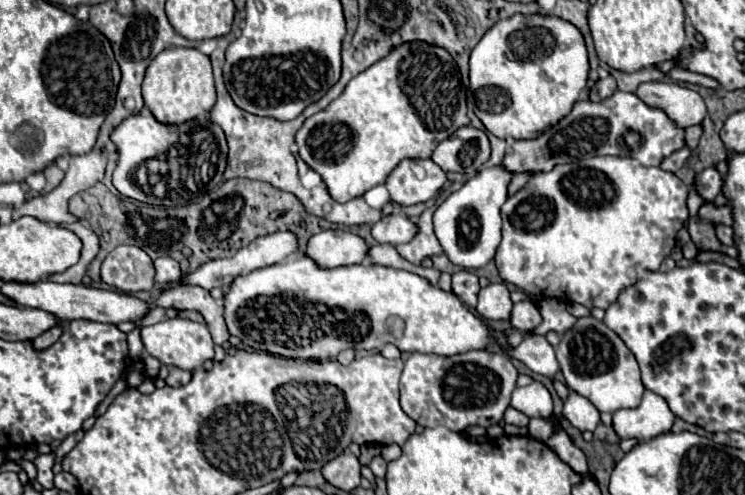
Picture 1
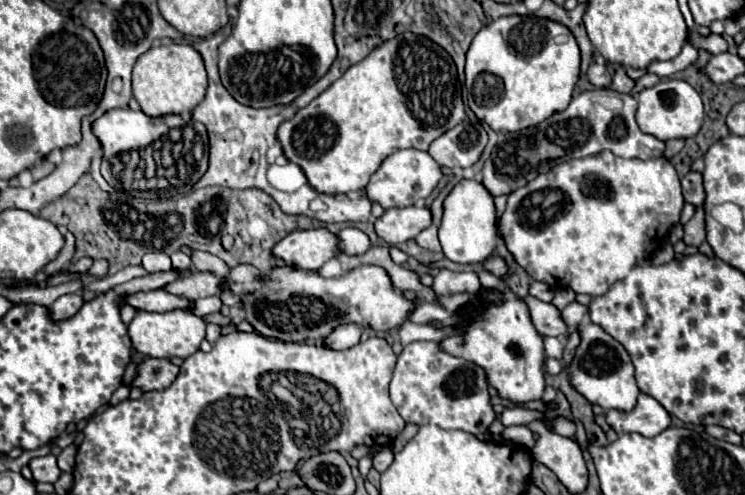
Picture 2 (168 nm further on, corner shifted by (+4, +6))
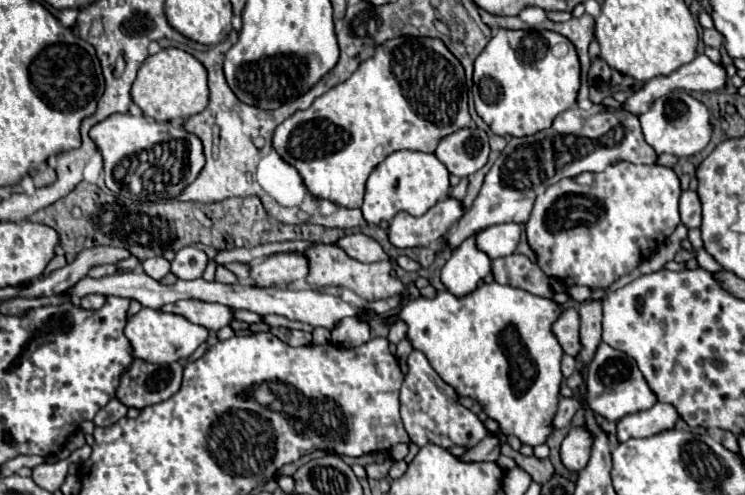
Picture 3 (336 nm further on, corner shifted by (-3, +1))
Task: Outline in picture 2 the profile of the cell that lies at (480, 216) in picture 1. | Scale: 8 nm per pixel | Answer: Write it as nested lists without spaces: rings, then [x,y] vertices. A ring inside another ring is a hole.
[[[463,178],[455,184],[455,188],[447,194],[445,202],[443,202],[443,220],[439,226],[439,242],[443,246],[443,254],[457,264],[479,264],[485,262],[491,252],[497,246],[497,210],[495,210],[495,198],[491,196],[491,192],[487,192],[487,188],[483,188],[483,182],[473,180],[473,178]]]

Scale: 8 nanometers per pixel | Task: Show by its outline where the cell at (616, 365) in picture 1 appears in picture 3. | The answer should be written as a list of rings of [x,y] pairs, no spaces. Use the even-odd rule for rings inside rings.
[[[600,343],[592,363],[588,365],[586,397],[584,397],[586,407],[594,409],[596,415],[602,415],[608,421],[620,421],[622,417],[626,417],[630,413],[650,409],[656,401],[658,399],[654,397],[654,391],[650,389],[650,385],[646,385],[646,379],[642,377],[636,361],[630,359],[622,351],[616,351],[610,345]]]

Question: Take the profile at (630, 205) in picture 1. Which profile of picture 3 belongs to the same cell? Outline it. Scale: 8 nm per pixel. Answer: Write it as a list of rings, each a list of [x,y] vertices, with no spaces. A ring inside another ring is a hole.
[[[618,163],[616,165],[616,175],[612,173],[582,173],[578,177],[572,179],[562,179],[560,183],[552,185],[544,195],[536,197],[532,215],[526,223],[526,235],[528,235],[528,243],[530,247],[536,251],[538,257],[538,265],[542,267],[542,271],[546,275],[558,277],[558,279],[566,279],[570,277],[570,285],[586,285],[590,289],[600,289],[600,287],[610,287],[616,277],[622,277],[626,273],[630,273],[634,267],[638,267],[644,257],[648,257],[666,237],[670,237],[676,229],[676,225],[680,223],[680,213],[678,213],[678,199],[680,199],[680,181],[676,177],[676,173],[668,167],[660,167],[660,165],[634,165],[634,163]]]

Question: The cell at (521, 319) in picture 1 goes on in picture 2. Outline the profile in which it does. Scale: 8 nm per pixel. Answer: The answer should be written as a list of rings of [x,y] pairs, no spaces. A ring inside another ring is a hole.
[[[525,296],[521,300],[527,304],[531,322],[535,324],[535,330],[541,336],[563,336],[563,334],[567,334],[567,326],[561,320],[561,314],[553,304],[541,302],[539,298],[533,298],[533,296]]]

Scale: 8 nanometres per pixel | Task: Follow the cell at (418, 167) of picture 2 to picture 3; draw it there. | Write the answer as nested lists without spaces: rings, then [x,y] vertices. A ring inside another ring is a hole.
[[[396,151],[372,169],[366,181],[362,215],[370,225],[378,225],[380,221],[392,221],[394,215],[400,211],[406,211],[410,215],[422,215],[438,201],[448,197],[448,177],[448,169],[432,153]]]

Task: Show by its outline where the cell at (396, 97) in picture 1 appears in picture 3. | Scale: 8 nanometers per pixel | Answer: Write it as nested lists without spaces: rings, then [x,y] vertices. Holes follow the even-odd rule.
[[[396,37],[378,45],[368,61],[364,61],[344,83],[314,99],[310,109],[296,111],[282,121],[272,135],[272,147],[300,173],[306,189],[314,197],[328,199],[338,207],[358,209],[362,207],[364,183],[370,171],[390,153],[400,149],[434,153],[440,139],[462,127],[470,127],[470,121],[464,67],[450,49],[440,39]]]

